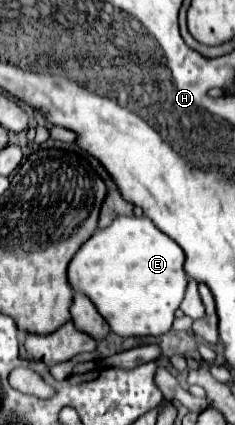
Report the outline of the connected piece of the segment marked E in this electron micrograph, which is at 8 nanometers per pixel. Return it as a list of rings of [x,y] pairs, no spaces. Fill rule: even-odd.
[[[120,216],[108,228],[94,232],[92,238],[82,244],[82,248],[76,252],[68,266],[68,282],[72,282],[74,292],[82,292],[92,300],[96,310],[118,336],[160,336],[172,328],[174,312],[184,298],[188,278],[182,270],[182,264],[182,248],[164,232],[160,232],[150,222],[150,218]]]

